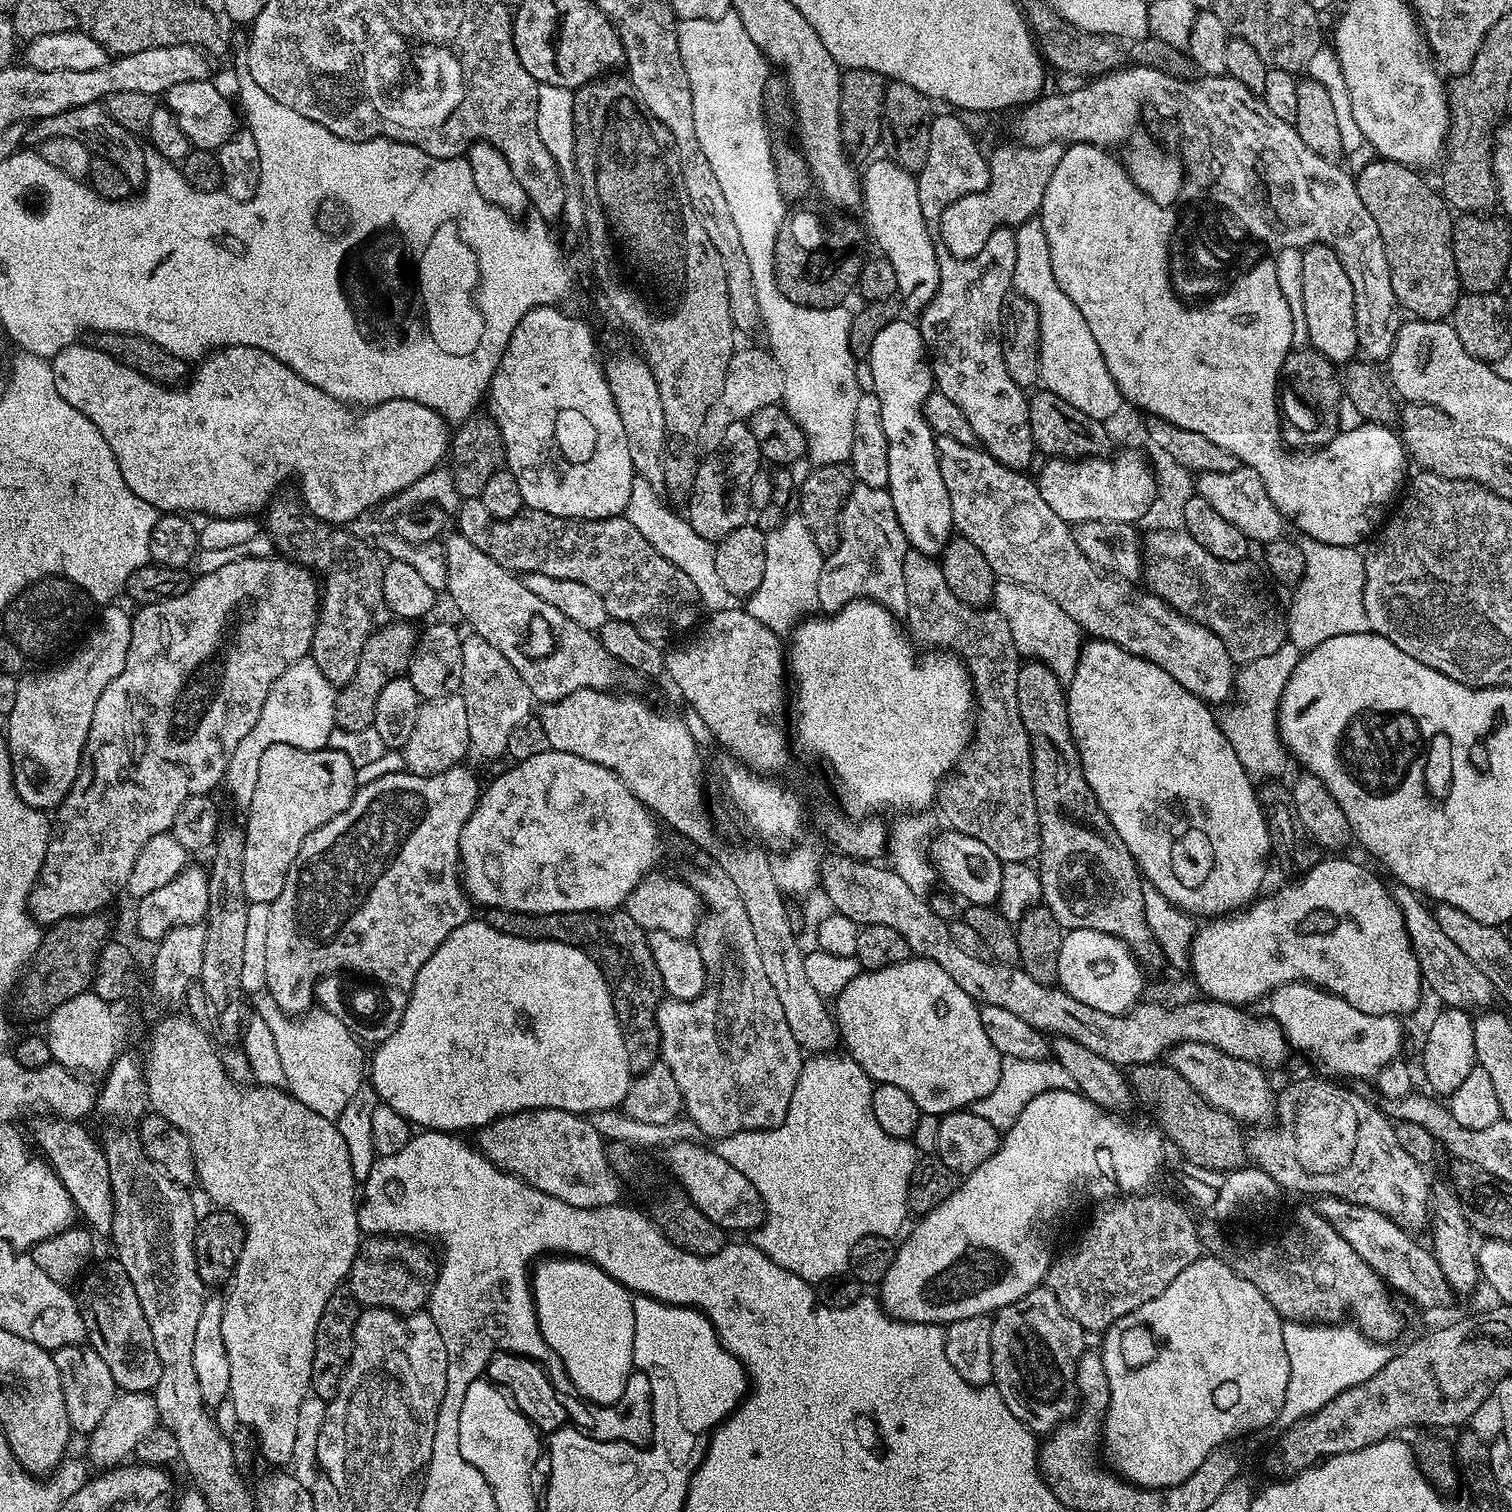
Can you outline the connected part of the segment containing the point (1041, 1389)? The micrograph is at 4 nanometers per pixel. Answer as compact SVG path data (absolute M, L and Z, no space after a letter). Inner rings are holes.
M1047 1286L1030 1290L1018 1302L1002 1306L992 1316L990 1346L992 1347L992 1384L1002 1394L1002 1402L1010 1406L1010 1414L1018 1418L1033 1434L1050 1434L1061 1424L1071 1421L1078 1412L1078 1393L1076 1391L1076 1367L1080 1355L1086 1351L1086 1333L1074 1318L1062 1310L1058 1298Z

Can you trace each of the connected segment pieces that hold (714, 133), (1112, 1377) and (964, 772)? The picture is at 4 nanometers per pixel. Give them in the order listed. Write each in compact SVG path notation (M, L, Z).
M735 11L728 12L721 20L685 20L678 28L678 42L680 43L680 53L682 54L682 62L686 66L686 74L690 78L690 94L694 108L694 134L698 138L698 146L702 150L702 154L706 154L706 162L710 162L710 170L714 170L714 175L718 177L718 186L722 186L722 194L726 194L726 202L730 206L730 214L734 217L734 226L738 226L738 234L742 238L742 250L746 250L746 258L750 258L750 274L754 282L754 290L758 298L758 310L760 311L760 322L763 331L768 331L768 340L770 351L775 356L776 361L782 366L784 371L784 399L782 406L790 414L790 418L794 418L794 422L798 422L798 426L802 426L802 430L806 434L806 442L808 443L807 459L813 465L818 464L842 464L851 457L852 443L854 442L854 410L858 410L858 398L862 395L862 387L860 388L860 380L856 377L857 357L852 355L850 350L850 326L852 325L853 313L847 312L847 307L837 306L835 308L807 308L806 306L798 306L794 302L790 302L790 298L786 298L786 294L782 294L782 290L778 290L778 282L776 281L776 239L781 228L786 223L786 201L784 196L778 190L778 178L774 170L774 162L770 154L770 142L768 141L768 125L764 123L764 107L762 106L762 94L764 87L770 75L770 65L768 57L764 55L762 50L758 50L758 46L754 46L754 38L750 38L750 34L746 34L746 26L742 26L742 22L737 18Z
M1212 1254L1201 1255L1200 1259L1195 1260L1158 1298L1138 1306L1130 1314L1118 1318L1108 1327L1107 1332L1103 1333L1104 1348L1099 1349L1102 1362L1106 1366L1106 1382L1110 1382L1110 1398L1108 1402L1108 1412L1104 1415L1102 1425L1102 1448L1108 1451L1107 1463L1124 1479L1129 1480L1131 1484L1137 1484L1139 1488L1169 1488L1178 1486L1178 1482L1186 1482L1198 1466L1206 1457L1214 1451L1215 1448L1225 1447L1235 1436L1244 1436L1247 1432L1256 1432L1259 1428L1268 1428L1273 1423L1279 1421L1280 1411L1286 1398L1286 1386L1290 1378L1290 1362L1286 1358L1286 1342L1282 1342L1282 1330L1285 1321L1266 1302L1266 1294L1258 1290L1246 1278L1242 1278L1232 1269L1231 1263L1217 1258Z
M909 550L906 558L902 558L902 575L906 581L908 599L906 628L911 639L917 645L928 644L924 646L932 650L951 650L962 657L964 667L972 678L974 704L978 709L972 743L964 749L964 755L951 775L939 785L938 808L940 804L940 812L948 819L946 824L949 829L990 846L990 850L1004 864L1035 861L1040 854L1040 823L1034 802L1030 738L1022 726L1022 714L1018 714L1018 670L1022 657L1015 648L1010 626L999 612L977 610L954 598L954 594L950 594L950 586L946 586L939 563L931 556Z

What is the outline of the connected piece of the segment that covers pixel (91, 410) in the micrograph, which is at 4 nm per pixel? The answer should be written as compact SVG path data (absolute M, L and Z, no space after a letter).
M83 342L66 346L57 356L51 357L50 367L54 374L54 386L57 388L58 394L62 394L62 398L66 398L66 402L70 402L70 406L74 406L74 410L86 414L86 418L90 418L90 422L94 422L94 426L98 426L102 438L106 438L110 450L114 450L118 470L122 470L122 478L126 478L126 486L130 486L130 490L134 490L134 494L138 494L138 498L142 498L142 502L150 502L150 506L154 506L157 513L160 514L205 512L208 516L221 516L221 521L224 522L229 520L231 516L251 517L259 508L260 511L267 509L270 501L277 495L276 487L287 476L292 476L297 472L300 475L300 492L304 495L303 507L313 516L317 516L318 519L324 520L328 524L348 526L351 525L351 520L358 519L363 512L368 511L375 504L383 505L389 497L401 493L412 483L418 482L424 475L441 467L450 452L450 425L430 406L422 406L422 402L414 402L413 400L391 400L365 407L363 410L357 411L360 413L355 416L352 413L355 411L349 405L334 399L330 394L326 394L326 390L318 390L318 386L306 382L306 378L294 374L294 370L290 370L290 366L278 362L278 358L274 358L274 354L266 354L266 350L258 350L254 346L230 346L229 348L215 349L195 365L190 379L183 387L156 384L150 378L138 374L138 370L130 370L130 366L126 366L115 356L106 354L103 347L91 348L90 345L83 344Z

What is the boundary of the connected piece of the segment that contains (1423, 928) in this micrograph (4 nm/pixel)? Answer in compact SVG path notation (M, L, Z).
M1397 883L1395 887L1391 889L1391 894L1400 908L1412 948L1416 951L1423 983L1432 987L1441 1005L1465 1010L1487 1009L1491 1005L1488 1003L1494 1000L1490 978L1486 978L1486 974L1482 974L1482 970L1478 970L1478 966L1474 966L1474 962L1470 962L1470 958L1466 958L1466 954L1462 954L1462 950L1458 950L1450 938L1446 938L1446 934L1442 934L1442 926L1438 926L1435 911L1417 893L1402 883Z

